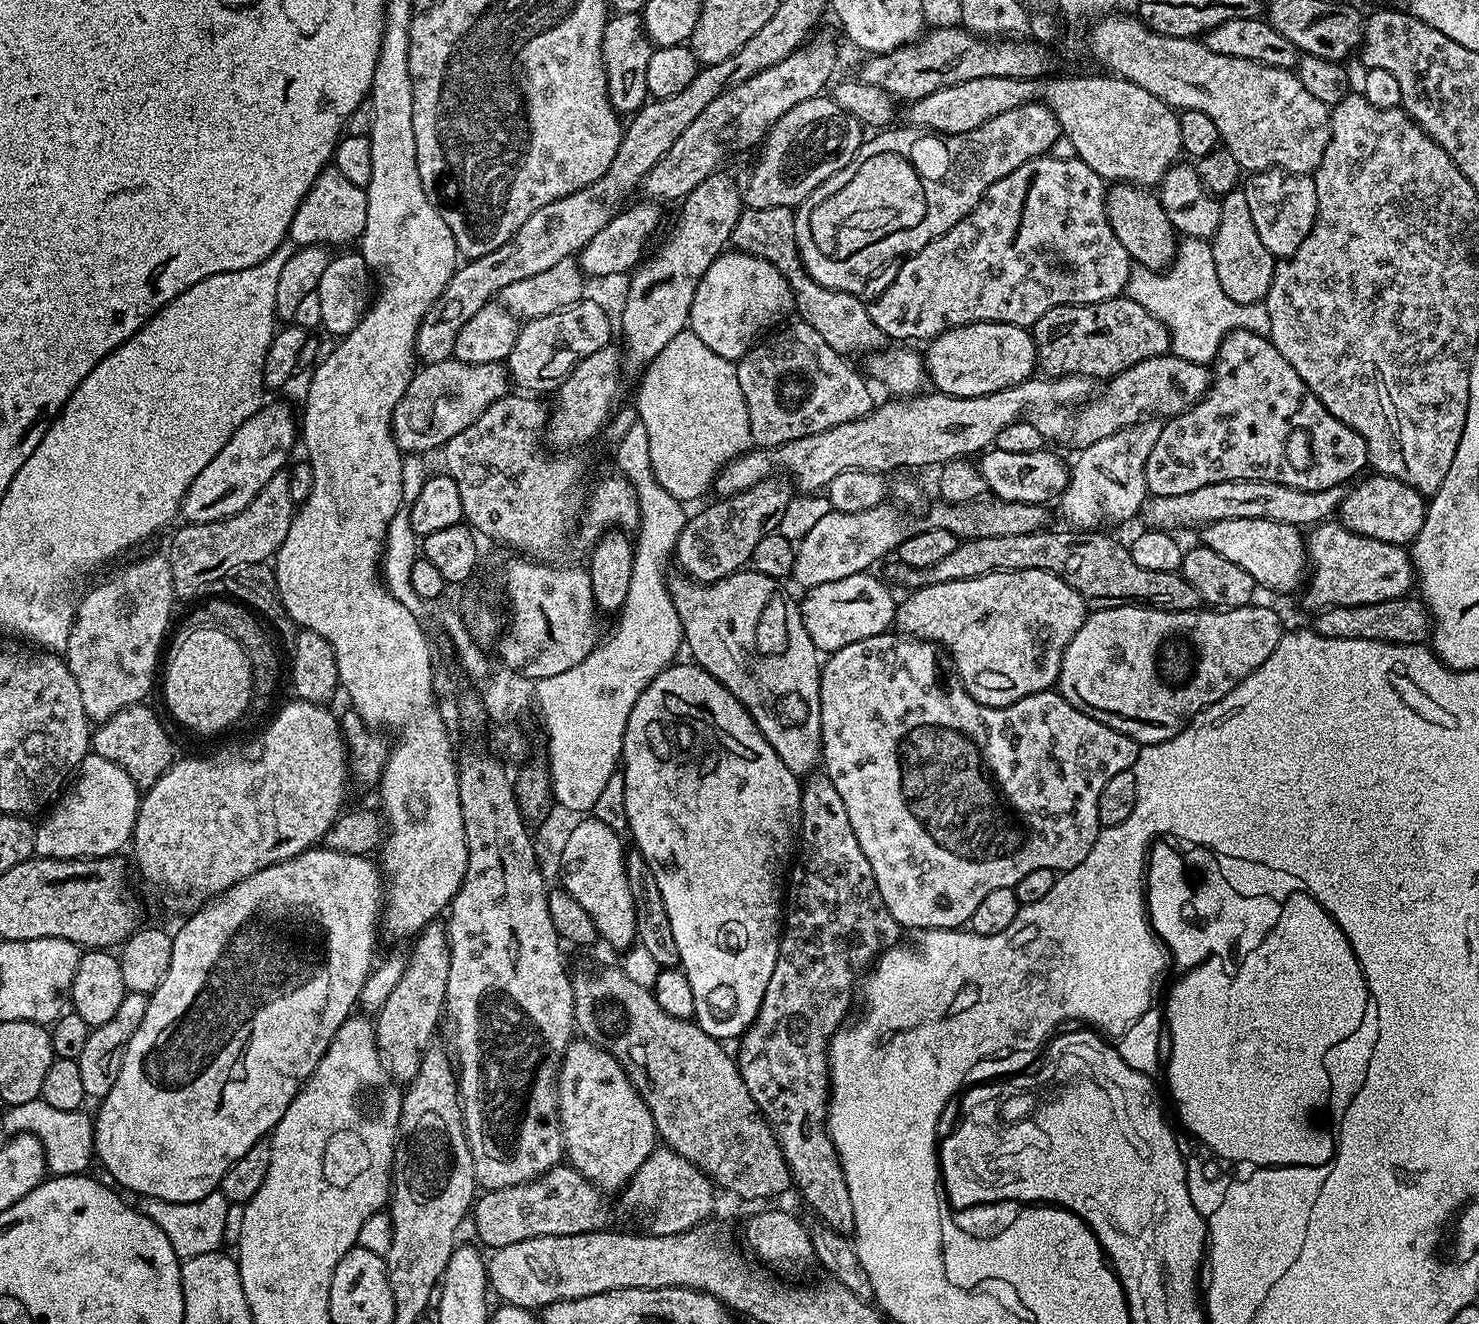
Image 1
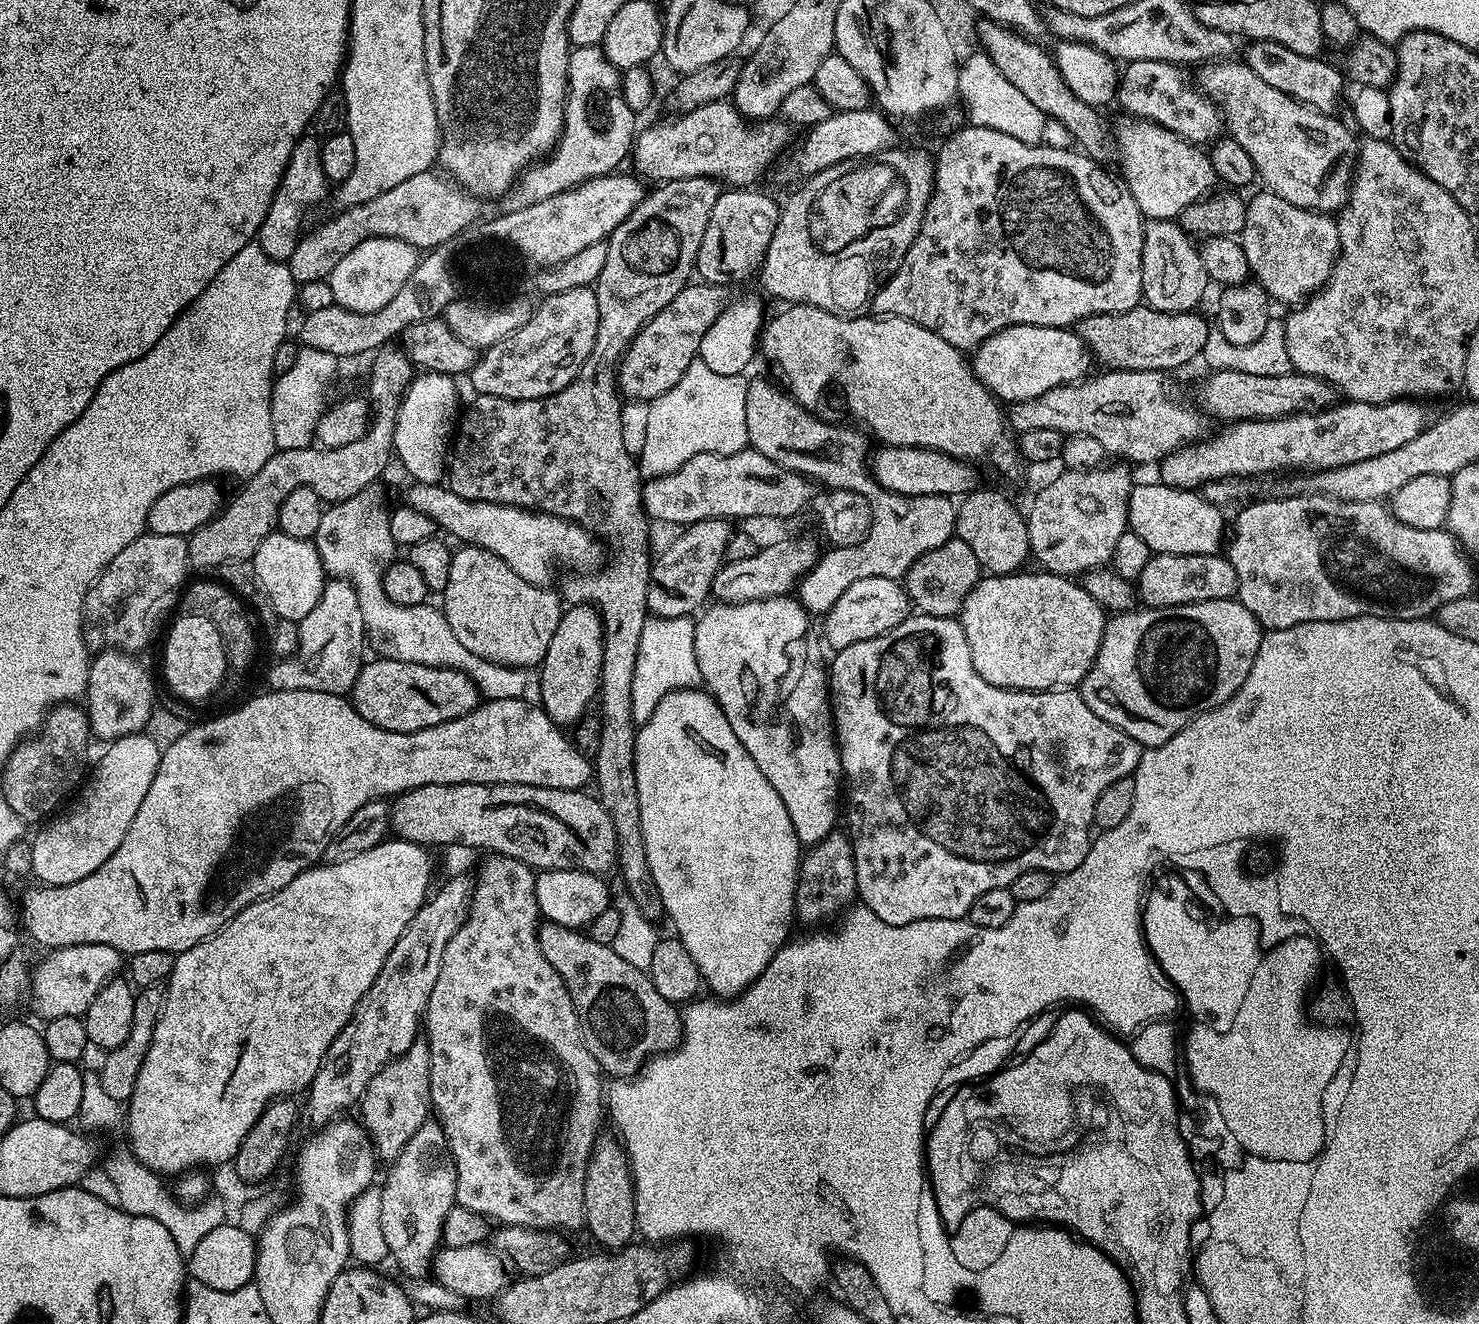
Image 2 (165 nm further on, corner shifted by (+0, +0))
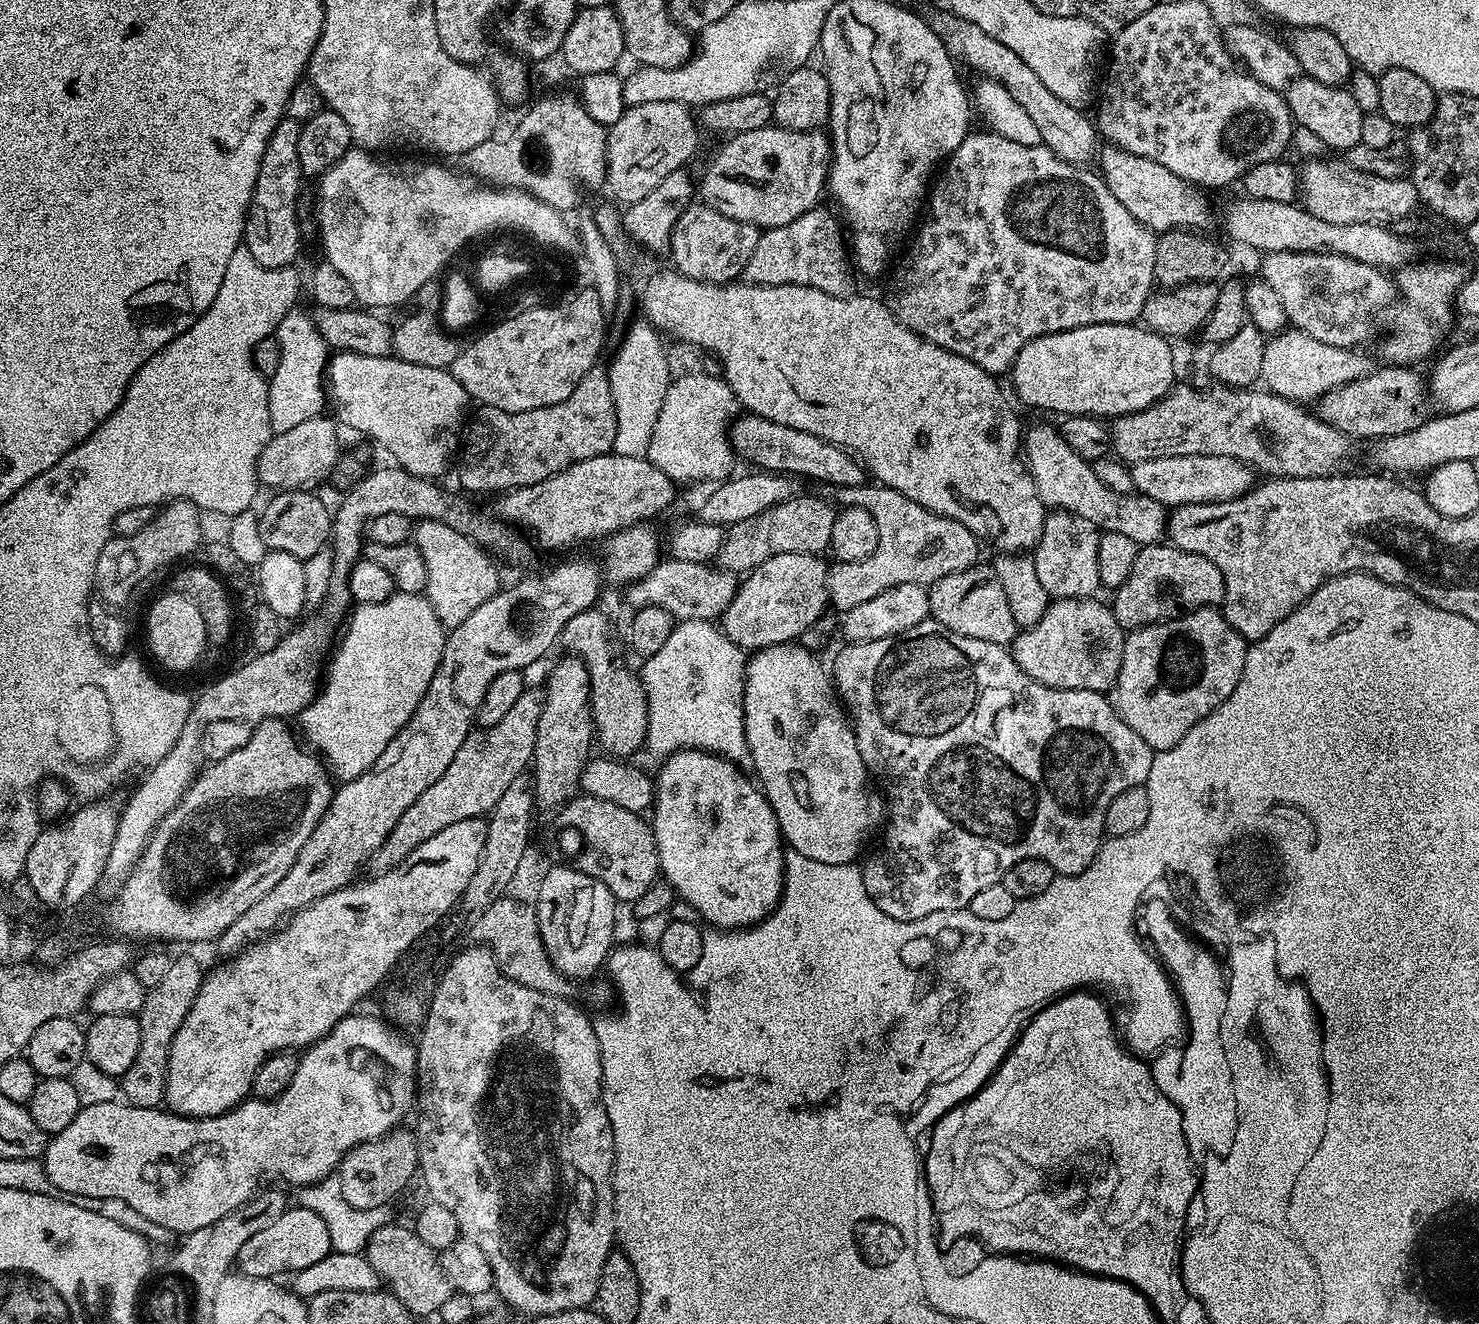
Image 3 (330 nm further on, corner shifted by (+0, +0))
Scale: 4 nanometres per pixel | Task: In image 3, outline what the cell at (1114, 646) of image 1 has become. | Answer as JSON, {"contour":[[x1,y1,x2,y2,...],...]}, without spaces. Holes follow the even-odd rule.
{"contour":[[1215,607,1199,608,1173,620,1159,620,1157,624,1147,624,1144,628,1133,628,1124,638,1122,666,1118,670,1116,684,1110,693,1112,707,1122,718,1122,722,1126,722,1126,726,1130,726,1130,730,1134,730,1134,734,1138,734,1138,738,1142,738,1142,742,1146,742,1156,752,1166,750,1177,744,1199,720,1206,718,1206,714,1210,714,1218,705,1226,702,1226,698,1230,698,1234,686,1238,686,1238,678,1242,678,1242,666,1246,662,1248,650,1249,645,1238,634,1238,630,1234,630,1234,626,1230,626,1230,622,1226,622,1223,611,1217,610]]}

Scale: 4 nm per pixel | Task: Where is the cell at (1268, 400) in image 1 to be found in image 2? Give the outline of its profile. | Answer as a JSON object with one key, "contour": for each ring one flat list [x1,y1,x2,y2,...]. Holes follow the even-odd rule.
{"contour":[[1416,398,1391,400,1385,404,1367,404,1357,400,1337,402,1331,408,1322,408,1319,412,1295,412,1293,416,1279,416,1273,420,1237,420,1229,423,1217,436,1205,435,1195,444,1187,444,1171,452,1158,465,1159,483,1168,484,1171,488,1203,489,1204,485,1215,480,1249,478,1259,472,1276,472,1279,468,1304,468,1300,470,1325,470,1341,468,1366,458,1378,458,1378,454,1390,454,1406,442,1414,442,1430,423,1427,403]]}

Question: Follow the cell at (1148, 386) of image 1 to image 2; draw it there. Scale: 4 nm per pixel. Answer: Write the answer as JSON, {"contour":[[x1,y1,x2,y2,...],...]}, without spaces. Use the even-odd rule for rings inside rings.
{"contour":[[1212,370,1209,376,1200,384,1200,400,1198,407,1209,417,1217,416,1220,422,1235,422,1237,420,1273,420,1279,416,1293,416,1295,412,1319,412,1322,408,1331,408,1337,403,1338,392,1325,380,1317,376,1304,376,1298,371,1286,374,1242,374,1238,370]]}

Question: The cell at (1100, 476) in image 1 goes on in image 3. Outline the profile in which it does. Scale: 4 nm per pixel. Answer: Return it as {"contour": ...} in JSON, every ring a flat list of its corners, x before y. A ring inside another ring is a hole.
{"contour":[[1052,510,1044,517,1042,534,1038,538,1036,547,1031,553,1034,567,1038,570,1039,581,1049,597,1057,600,1078,600,1093,595,1095,588,1101,587,1100,575,1098,574,1098,542,1101,533,1093,524,1086,522,1086,518,1076,516,1072,512]]}

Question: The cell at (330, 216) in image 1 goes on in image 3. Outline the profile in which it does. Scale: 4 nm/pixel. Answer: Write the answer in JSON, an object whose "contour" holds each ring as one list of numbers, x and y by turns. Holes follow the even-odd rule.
{"contour":[[282,119,266,142,266,152,258,166,254,194,250,198,244,219,243,247,254,254,254,259,267,268,287,268,295,265,296,251,300,248,300,224,296,221,296,199,300,196,302,173,298,162,298,134,301,121]]}

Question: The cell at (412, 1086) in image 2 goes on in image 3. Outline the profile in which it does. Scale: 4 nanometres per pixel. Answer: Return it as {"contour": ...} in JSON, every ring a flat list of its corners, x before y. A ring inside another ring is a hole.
{"contour":[[404,1126,393,1128,384,1136,365,1144,356,1144,340,1159,338,1175,342,1182,342,1198,358,1210,374,1210,391,1205,391,1200,407,1186,418,1172,420,1159,416,1138]]}

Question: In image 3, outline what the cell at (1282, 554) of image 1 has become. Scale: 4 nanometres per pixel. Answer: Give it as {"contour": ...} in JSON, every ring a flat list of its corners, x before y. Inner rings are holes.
{"contour":[[1036,424,1029,432,1027,429,1022,436,1022,456,1045,509,1072,512,1086,518,1086,522,1098,530,1126,534,1126,538,1134,538,1141,546,1159,544,1165,539,1169,513,1164,505,1139,494,1114,494,1110,486,1102,486,1091,463,1078,458,1078,454,1066,446,1053,425,1051,428,1048,424]]}

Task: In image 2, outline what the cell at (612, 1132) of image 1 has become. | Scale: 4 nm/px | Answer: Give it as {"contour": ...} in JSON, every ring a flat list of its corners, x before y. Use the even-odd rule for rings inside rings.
{"contour":[[601,1139,592,1149,592,1159,588,1161,586,1170,584,1223,586,1232,589,1232,604,1250,626,1248,633,1243,637,1235,636,1193,632,1190,632,1169,628,1166,628,1156,624,1153,624,1145,619,1139]]}

